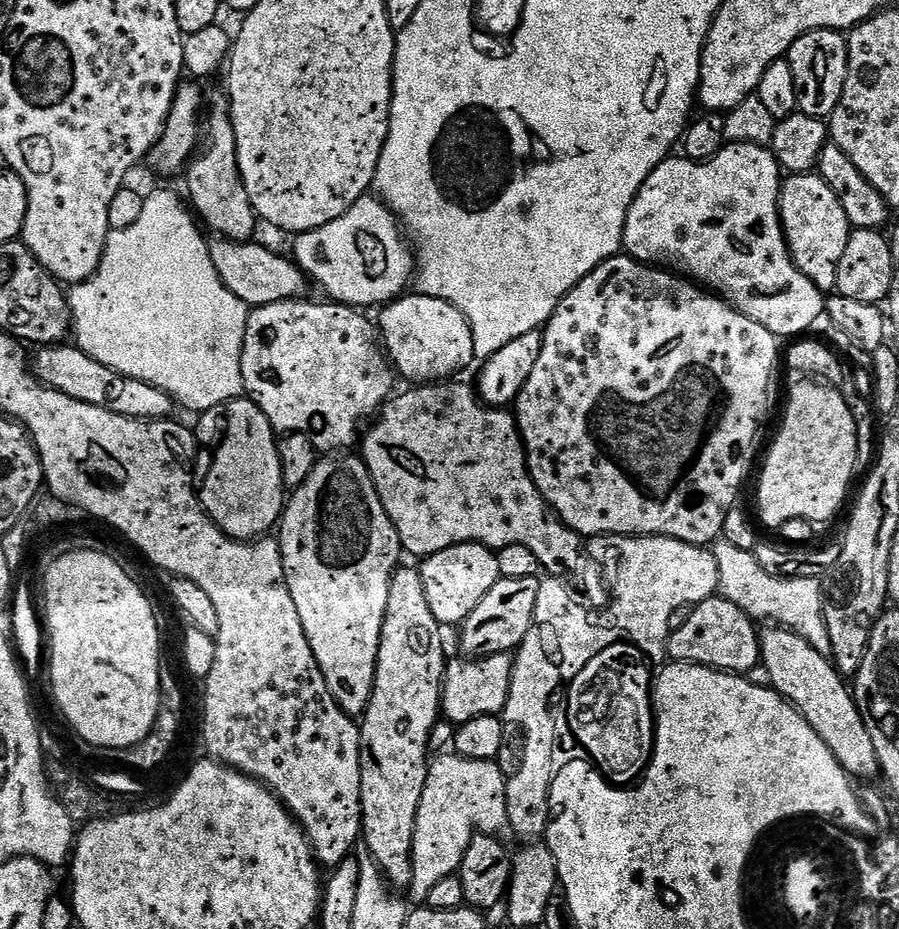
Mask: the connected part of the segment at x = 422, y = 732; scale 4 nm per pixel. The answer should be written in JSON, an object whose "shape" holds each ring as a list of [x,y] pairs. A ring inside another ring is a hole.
{"shape":[[[397,567],[390,582],[390,598],[386,598],[386,614],[382,622],[372,697],[360,724],[360,805],[364,815],[362,844],[368,847],[365,848],[367,855],[375,860],[384,880],[393,889],[413,887],[412,839],[416,811],[428,777],[428,739],[433,739],[437,723],[442,716],[442,681],[446,667],[444,636],[440,633],[443,632],[442,626],[434,618],[430,602],[426,602],[426,590],[422,590],[419,567],[404,567]]]}

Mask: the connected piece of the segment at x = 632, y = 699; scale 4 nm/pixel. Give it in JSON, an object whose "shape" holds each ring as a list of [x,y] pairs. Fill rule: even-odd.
{"shape":[[[620,642],[615,646],[617,648],[601,647],[597,656],[567,685],[568,728],[576,735],[577,742],[588,751],[585,752],[587,759],[592,761],[609,785],[628,786],[643,777],[652,761],[654,713],[650,689],[654,676],[648,673],[649,661],[634,644]]]}

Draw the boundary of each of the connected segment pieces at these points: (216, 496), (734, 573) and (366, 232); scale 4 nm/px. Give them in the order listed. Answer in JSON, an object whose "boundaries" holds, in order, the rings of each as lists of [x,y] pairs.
{"boundaries":[[[[247,398],[232,400],[221,409],[212,408],[203,413],[199,420],[205,428],[205,438],[216,444],[216,449],[212,452],[212,465],[208,468],[208,477],[202,480],[202,487],[199,489],[200,504],[217,528],[233,540],[256,542],[267,537],[271,533],[268,531],[271,528],[273,531],[279,525],[286,507],[286,485],[280,465],[278,436],[272,423],[268,421],[266,414],[262,414],[256,403]]],[[[723,538],[713,545],[712,553],[718,562],[719,595],[734,602],[755,621],[772,620],[768,622],[803,636],[819,652],[827,653],[830,650],[823,601],[817,597],[817,591],[815,594],[810,581],[805,578],[772,576],[762,570],[749,549],[738,548]]],[[[369,194],[359,200],[342,218],[319,228],[314,232],[302,232],[295,237],[296,256],[294,262],[303,270],[313,285],[325,292],[325,297],[349,305],[357,310],[369,310],[377,306],[389,305],[409,291],[408,283],[413,283],[418,272],[418,261],[414,249],[406,239],[406,233],[389,210],[388,205],[375,195]]]]}

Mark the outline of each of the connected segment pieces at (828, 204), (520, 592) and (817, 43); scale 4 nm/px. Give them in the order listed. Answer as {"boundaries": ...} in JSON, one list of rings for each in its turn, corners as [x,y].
{"boundaries":[[[[792,174],[780,185],[780,224],[784,228],[784,240],[788,244],[788,252],[796,268],[814,282],[820,291],[828,294],[835,289],[838,278],[838,262],[842,262],[842,254],[846,254],[846,242],[850,235],[850,225],[846,218],[846,210],[842,210],[842,202],[826,186],[826,182],[816,174]]],[[[505,575],[497,584],[490,586],[490,594],[474,606],[459,629],[460,648],[464,651],[461,653],[468,658],[487,658],[519,648],[535,618],[535,602],[541,585],[541,581],[532,576]]],[[[819,28],[802,34],[790,46],[786,59],[794,74],[797,109],[819,120],[831,117],[846,86],[848,41],[845,33],[835,28]]]]}

